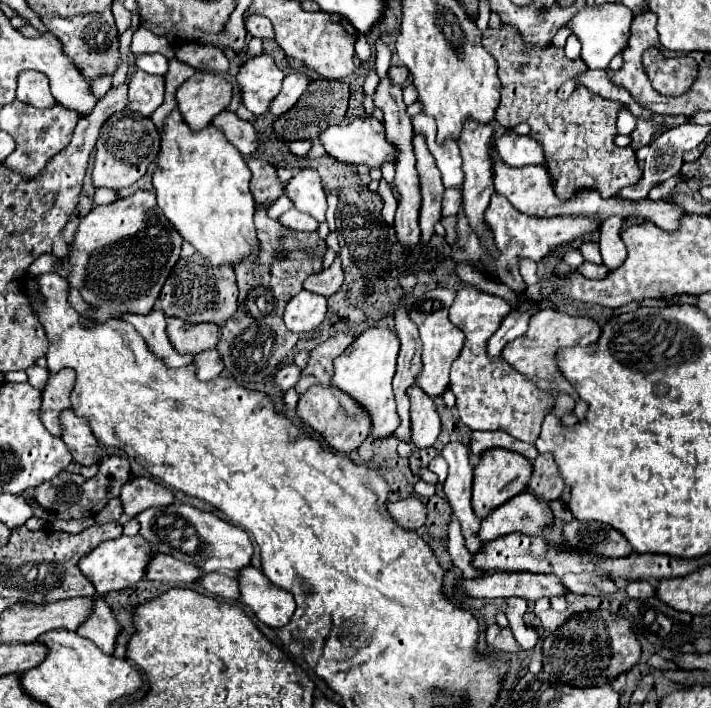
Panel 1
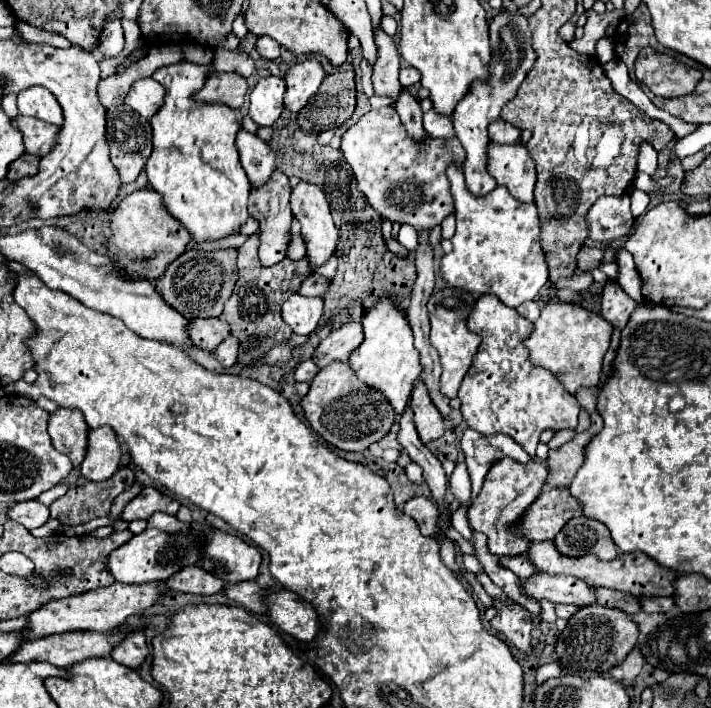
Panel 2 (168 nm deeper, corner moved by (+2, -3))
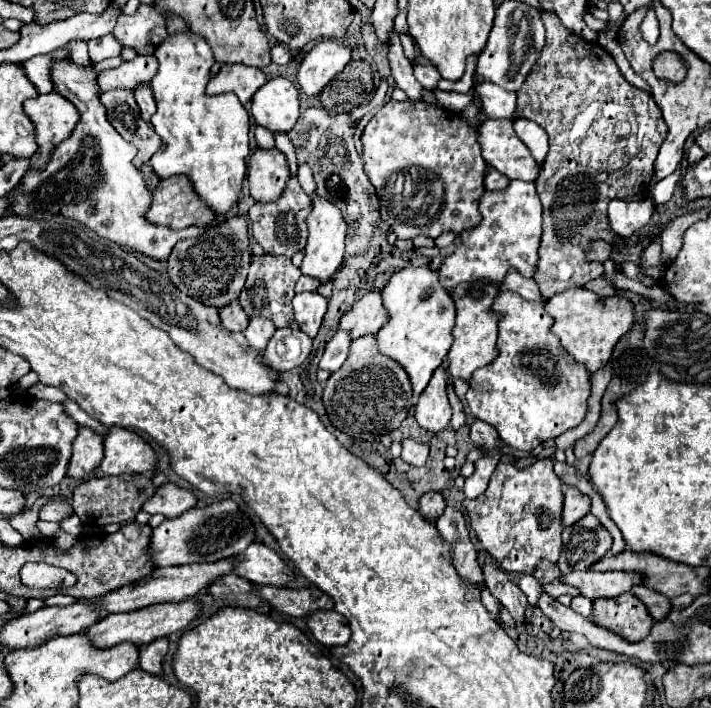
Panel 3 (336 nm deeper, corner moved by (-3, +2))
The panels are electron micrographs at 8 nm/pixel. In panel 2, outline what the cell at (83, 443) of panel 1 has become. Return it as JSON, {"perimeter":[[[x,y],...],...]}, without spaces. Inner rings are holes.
{"perimeter":[[[110,426],[90,430],[90,448],[80,466],[86,480],[102,482],[114,476],[122,466],[122,448],[116,432]]]}

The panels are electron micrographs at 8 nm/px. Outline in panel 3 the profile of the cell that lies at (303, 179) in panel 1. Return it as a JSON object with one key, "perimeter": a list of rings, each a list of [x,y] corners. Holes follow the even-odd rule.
{"perimeter":[[[315,193],[311,197],[311,213],[307,215],[307,229],[309,229],[309,237],[307,237],[305,257],[301,263],[301,273],[317,277],[321,283],[325,283],[341,267],[341,261],[345,255],[347,227],[345,227],[345,221],[343,221],[339,209],[331,201],[327,201]]]}

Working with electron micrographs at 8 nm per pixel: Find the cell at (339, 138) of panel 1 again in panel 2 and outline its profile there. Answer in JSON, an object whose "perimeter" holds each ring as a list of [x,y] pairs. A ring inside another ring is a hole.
{"perimeter":[[[394,106],[370,110],[364,114],[344,136],[342,154],[354,170],[360,192],[368,198],[372,208],[390,222],[410,224],[418,232],[432,230],[442,220],[454,214],[454,198],[450,194],[450,182],[446,176],[448,164],[462,168],[466,152],[458,138],[438,140],[424,134],[422,142],[416,142],[404,130]]]}

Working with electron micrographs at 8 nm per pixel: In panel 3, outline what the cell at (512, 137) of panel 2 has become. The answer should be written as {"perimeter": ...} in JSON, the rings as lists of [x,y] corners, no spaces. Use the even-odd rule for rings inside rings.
{"perimeter":[[[479,83],[477,85],[483,111],[487,113],[487,119],[513,119],[515,115],[515,93],[505,91],[493,83]]]}

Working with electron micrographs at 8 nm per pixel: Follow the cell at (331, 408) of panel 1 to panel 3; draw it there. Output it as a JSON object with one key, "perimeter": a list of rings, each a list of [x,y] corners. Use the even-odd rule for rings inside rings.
{"perimeter":[[[373,335],[359,337],[351,343],[347,361],[327,379],[323,389],[323,405],[331,425],[349,437],[367,441],[373,441],[379,435],[399,427],[399,423],[405,419],[405,405],[413,405],[411,399],[413,395],[407,373],[389,357],[377,353]],[[387,411],[393,411],[395,417],[389,417]]]}

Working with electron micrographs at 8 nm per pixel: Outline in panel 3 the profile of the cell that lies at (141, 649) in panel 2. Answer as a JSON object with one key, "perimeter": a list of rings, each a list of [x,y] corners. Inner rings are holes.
{"perimeter":[[[157,639],[157,641],[151,641],[149,645],[143,645],[139,649],[139,667],[147,673],[159,675],[165,653],[167,653],[167,639]]]}

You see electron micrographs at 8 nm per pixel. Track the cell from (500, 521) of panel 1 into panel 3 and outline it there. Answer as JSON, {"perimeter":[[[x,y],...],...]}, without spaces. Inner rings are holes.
{"perimeter":[[[563,485],[563,525],[573,525],[583,515],[589,513],[591,499],[583,495],[577,487]]]}

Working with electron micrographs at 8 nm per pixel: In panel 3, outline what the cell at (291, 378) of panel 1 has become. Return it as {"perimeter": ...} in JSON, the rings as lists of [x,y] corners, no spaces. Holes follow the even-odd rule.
{"perimeter":[[[337,331],[333,335],[333,339],[325,345],[325,351],[323,351],[321,361],[319,361],[319,369],[327,369],[331,373],[337,371],[345,363],[349,343],[351,343],[351,337],[345,331]]]}

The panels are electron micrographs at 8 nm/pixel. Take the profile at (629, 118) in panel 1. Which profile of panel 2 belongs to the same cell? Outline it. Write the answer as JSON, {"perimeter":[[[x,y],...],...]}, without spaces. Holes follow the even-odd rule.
{"perimeter":[[[647,142],[640,145],[637,170],[652,176],[658,168],[658,153]]]}

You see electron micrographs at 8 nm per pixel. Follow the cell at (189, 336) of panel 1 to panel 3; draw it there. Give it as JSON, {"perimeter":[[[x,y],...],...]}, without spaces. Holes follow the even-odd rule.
{"perimeter":[[[237,301],[223,307],[219,311],[219,317],[221,317],[223,329],[227,329],[227,331],[243,331],[247,327],[247,315],[243,313],[243,309]]]}

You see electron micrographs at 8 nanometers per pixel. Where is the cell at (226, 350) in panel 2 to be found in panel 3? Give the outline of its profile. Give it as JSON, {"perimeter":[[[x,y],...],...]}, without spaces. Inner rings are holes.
{"perimeter":[[[257,317],[257,319],[249,321],[249,325],[247,325],[247,329],[243,333],[245,333],[247,343],[251,345],[251,349],[263,351],[267,341],[269,341],[269,337],[273,335],[273,331],[275,331],[275,327],[273,327],[271,321],[267,321],[263,317]]]}

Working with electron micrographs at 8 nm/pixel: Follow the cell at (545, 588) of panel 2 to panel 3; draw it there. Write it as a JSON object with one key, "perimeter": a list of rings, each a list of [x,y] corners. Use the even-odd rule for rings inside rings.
{"perimeter":[[[575,571],[567,575],[559,575],[559,581],[579,589],[581,595],[595,601],[601,597],[617,597],[629,591],[633,585],[641,583],[641,575],[625,573],[625,571],[607,571],[607,573]]]}

